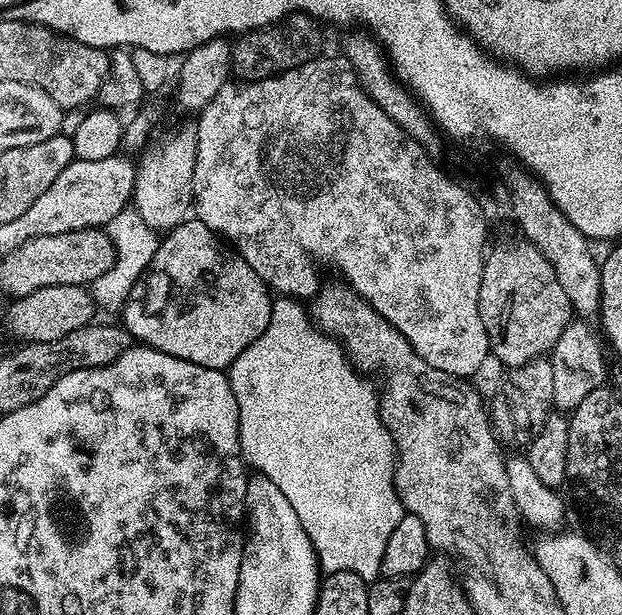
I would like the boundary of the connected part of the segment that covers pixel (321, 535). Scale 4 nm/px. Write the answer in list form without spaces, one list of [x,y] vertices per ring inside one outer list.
[[[275,296],[270,307],[268,327],[264,327],[260,339],[256,339],[248,348],[240,351],[240,355],[230,364],[228,376],[232,395],[236,395],[236,403],[238,404],[238,438],[242,448],[242,456],[247,466],[255,474],[272,479],[272,483],[284,493],[288,503],[292,503],[292,508],[296,511],[300,523],[304,525],[304,531],[308,533],[308,539],[316,551],[318,568],[323,574],[352,571],[352,575],[360,575],[360,579],[364,579],[367,583],[377,581],[382,573],[384,547],[387,545],[396,523],[400,523],[400,519],[404,515],[402,501],[394,489],[394,467],[396,464],[394,440],[390,432],[386,430],[386,424],[382,422],[382,412],[378,409],[380,397],[375,386],[373,389],[366,382],[369,380],[350,364],[350,358],[347,357],[345,349],[334,338],[317,328],[309,312],[303,306],[301,309],[298,305],[301,304],[293,297]]]

